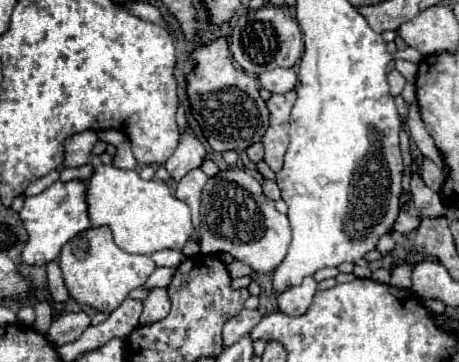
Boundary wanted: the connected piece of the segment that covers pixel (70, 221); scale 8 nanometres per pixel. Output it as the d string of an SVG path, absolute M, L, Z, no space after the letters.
M57 180L49 188L45 188L37 196L25 198L23 210L19 212L23 226L29 232L29 242L23 250L23 262L31 266L41 266L59 258L61 248L79 232L91 228L89 212L87 212L87 180Z

